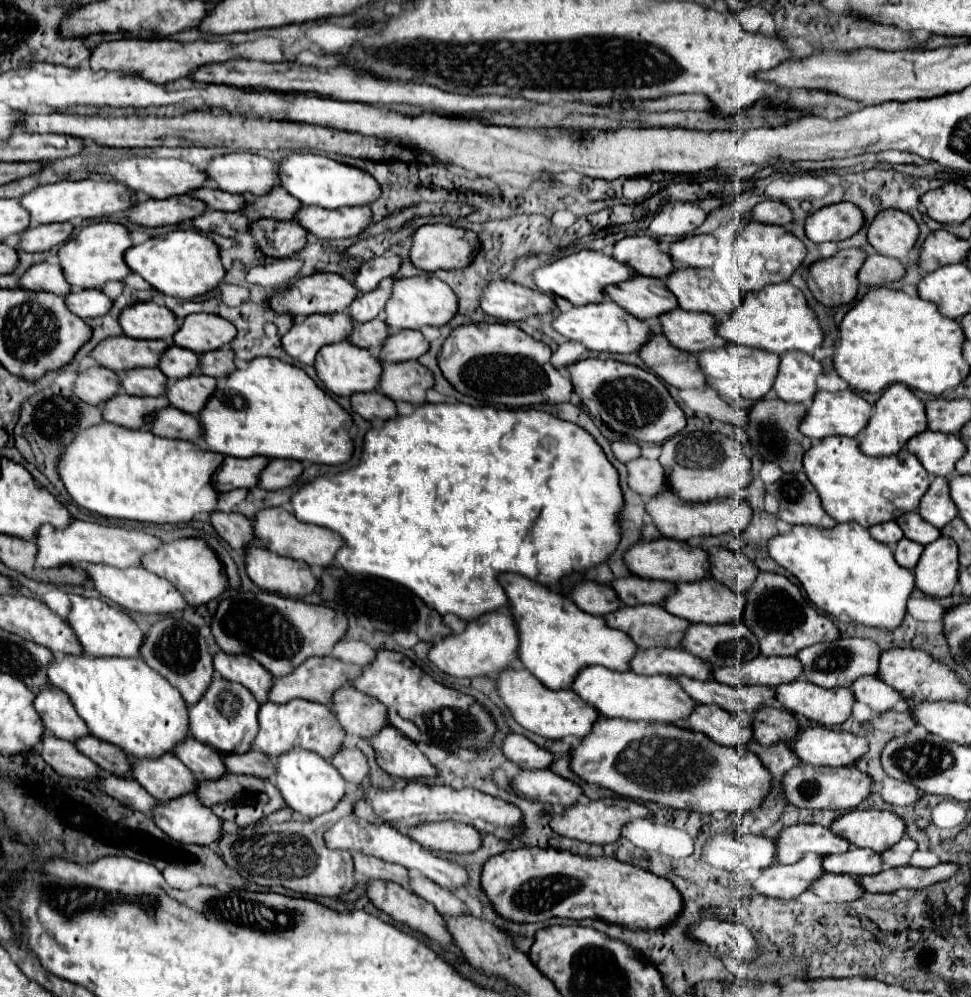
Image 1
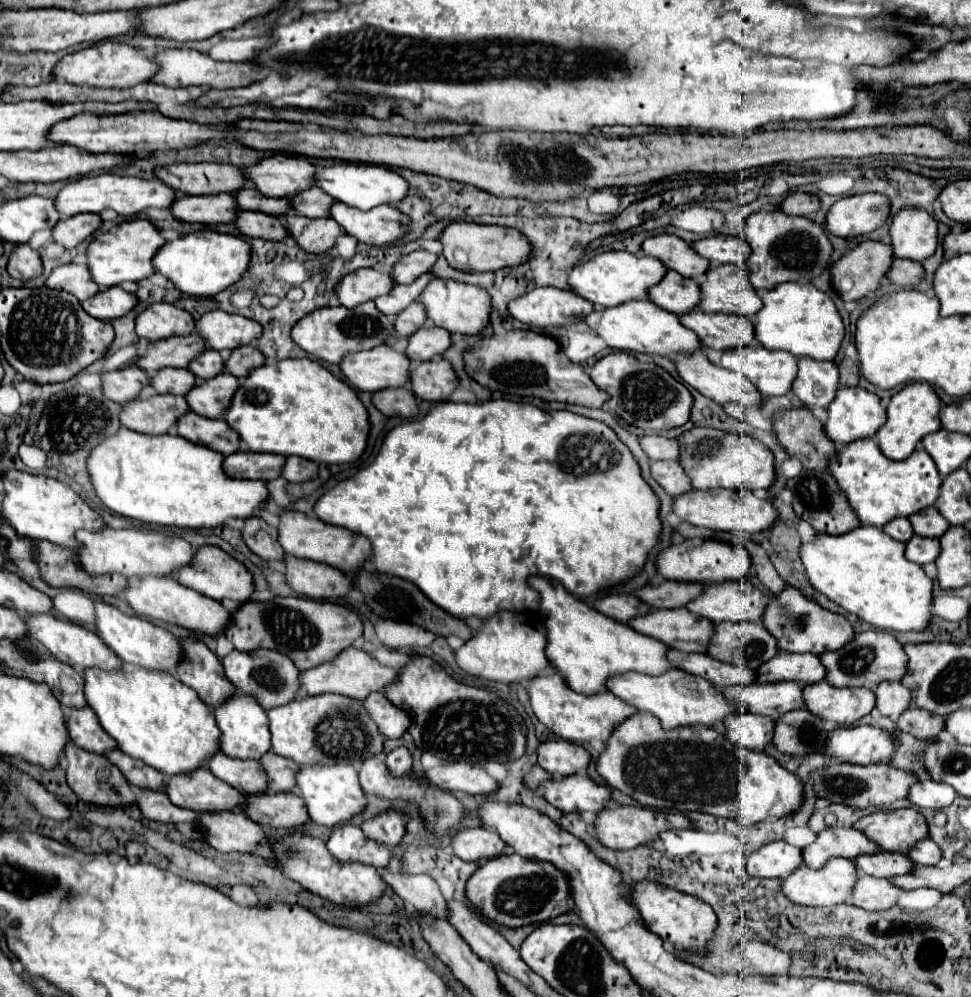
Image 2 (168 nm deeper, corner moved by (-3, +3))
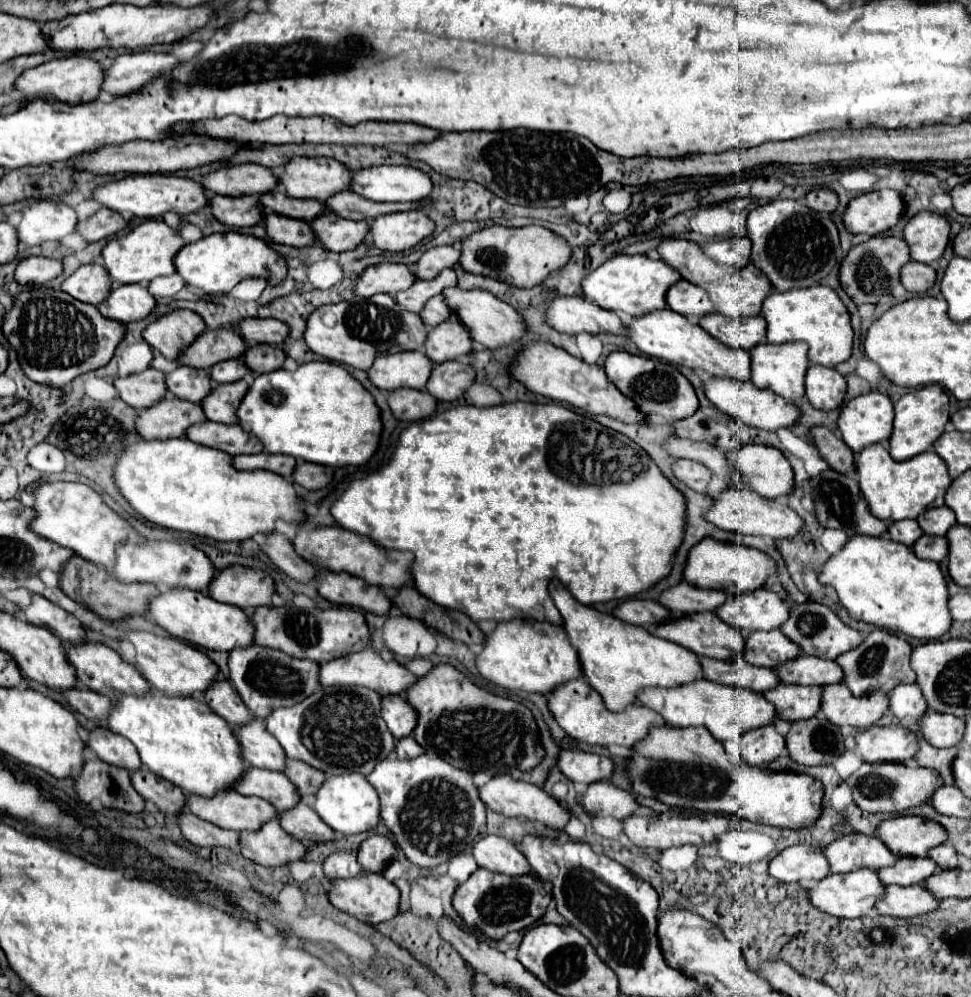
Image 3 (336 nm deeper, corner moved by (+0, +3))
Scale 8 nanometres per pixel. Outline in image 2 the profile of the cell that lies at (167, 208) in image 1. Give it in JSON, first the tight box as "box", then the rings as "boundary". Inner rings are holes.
{"box":[171,193,239,225],"boundary":[[[229,193],[199,195],[199,197],[183,195],[175,199],[171,213],[181,221],[215,225],[215,223],[233,223],[237,219],[239,207],[235,197]]]}

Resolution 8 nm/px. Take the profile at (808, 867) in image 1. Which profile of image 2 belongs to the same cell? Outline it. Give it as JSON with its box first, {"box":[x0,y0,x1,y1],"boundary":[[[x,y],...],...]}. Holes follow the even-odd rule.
{"box":[779,859,859,907],"boundary":[[[835,859],[835,861],[829,861],[823,869],[809,869],[807,865],[801,865],[791,877],[779,879],[779,881],[781,881],[781,891],[793,903],[813,905],[813,907],[835,907],[841,903],[849,903],[857,877],[859,877],[859,871],[855,865],[855,859]]]}

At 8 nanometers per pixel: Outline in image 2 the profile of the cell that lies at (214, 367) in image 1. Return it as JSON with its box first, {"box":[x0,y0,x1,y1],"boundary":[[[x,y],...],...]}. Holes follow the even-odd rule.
{"box":[225,345,265,377],"boundary":[[[243,345],[233,351],[229,361],[225,363],[227,371],[235,377],[247,377],[255,367],[265,365],[265,355],[255,345]]]}

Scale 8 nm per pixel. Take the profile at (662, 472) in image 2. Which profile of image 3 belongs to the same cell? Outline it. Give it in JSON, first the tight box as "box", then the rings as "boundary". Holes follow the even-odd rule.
{"box":[672,459,712,493],"boundary":[[[688,459],[674,461],[672,473],[680,483],[684,483],[686,487],[690,487],[696,493],[706,493],[708,481],[712,477],[712,473],[704,465],[696,463],[696,461],[688,461]]]}

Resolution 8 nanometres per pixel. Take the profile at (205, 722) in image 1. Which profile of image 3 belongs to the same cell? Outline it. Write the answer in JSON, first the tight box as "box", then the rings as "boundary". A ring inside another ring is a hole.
{"box":[232,719,286,771],"boundary":[[[252,719],[250,723],[232,729],[232,733],[240,745],[240,753],[246,763],[272,771],[284,769],[286,755],[260,719]]]}

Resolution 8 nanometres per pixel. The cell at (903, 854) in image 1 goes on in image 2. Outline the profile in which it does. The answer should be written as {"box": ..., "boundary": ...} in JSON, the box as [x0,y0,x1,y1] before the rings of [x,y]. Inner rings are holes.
{"box":[907,837,943,865],"boundary":[[[929,837],[919,841],[907,855],[911,857],[911,861],[915,861],[915,865],[937,865],[943,857],[939,845],[933,843]]]}

